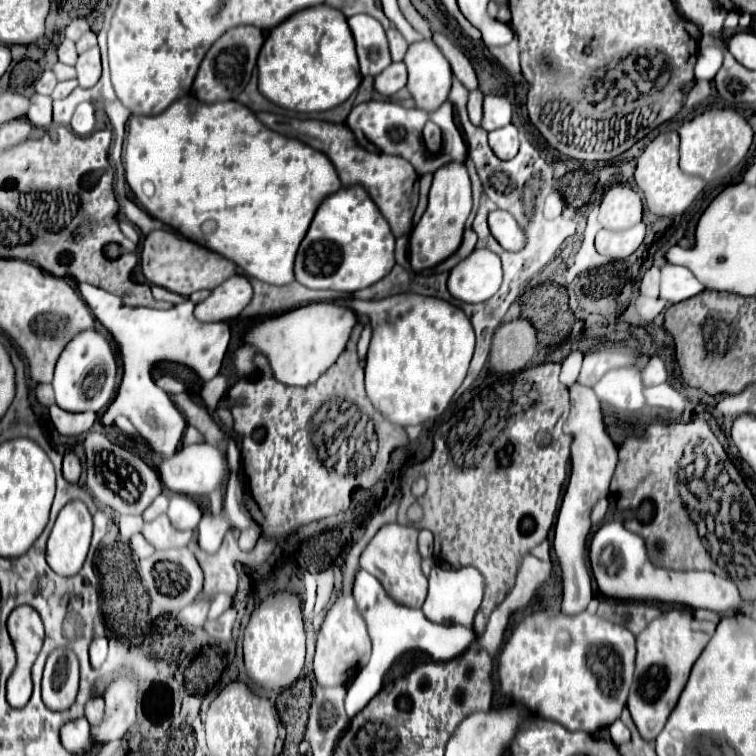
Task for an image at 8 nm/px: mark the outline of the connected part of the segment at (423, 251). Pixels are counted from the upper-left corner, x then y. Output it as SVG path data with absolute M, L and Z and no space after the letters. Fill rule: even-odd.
M443 165L433 175L433 185L429 191L429 205L421 221L413 227L409 235L409 263L413 271L435 267L457 251L463 237L465 221L471 213L471 183L465 165Z

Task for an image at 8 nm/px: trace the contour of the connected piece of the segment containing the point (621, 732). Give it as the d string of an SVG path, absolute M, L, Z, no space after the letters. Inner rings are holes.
M615 721L615 723L609 727L609 735L611 735L611 741L613 741L617 747L629 741L629 729L623 725L623 721Z

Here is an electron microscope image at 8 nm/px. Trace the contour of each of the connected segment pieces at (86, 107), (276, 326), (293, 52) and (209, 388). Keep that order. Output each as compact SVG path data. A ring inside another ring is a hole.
M89 101L81 103L71 119L71 129L77 133L77 135L89 135L95 127L95 109Z
M319 301L249 325L243 333L243 341L267 357L277 381L295 387L307 387L337 361L355 325L355 311L333 301Z
M325 3L301 9L277 25L263 43L257 69L259 91L269 101L299 113L333 109L361 83L355 41L347 19Z
M217 375L215 379L211 379L209 383L203 385L201 389L201 399L205 401L207 408L214 412L218 407L218 403L221 400L221 397L225 395L227 391L227 379L223 375Z

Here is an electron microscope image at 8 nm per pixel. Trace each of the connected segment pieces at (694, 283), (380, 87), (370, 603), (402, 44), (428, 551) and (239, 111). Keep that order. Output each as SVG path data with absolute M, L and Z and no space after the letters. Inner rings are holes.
M665 263L661 267L661 297L665 301L679 303L701 291L703 291L703 285L689 269L671 265L671 263Z
M391 63L385 67L373 81L375 91L379 91L383 97L395 95L399 89L403 89L407 83L407 69L403 63Z
M359 571L355 577L355 587L353 587L353 597L357 603L357 609L361 613L361 617L367 623L367 631L373 643L373 653L369 663L365 665L365 669L361 669L355 679L351 681L351 687L347 691L345 697L345 709L349 719L353 719L383 687L383 677L389 671L389 667L393 665L393 661L411 649L419 649L429 653L435 661L449 661L457 655L461 655L471 641L475 639L475 633L467 627L461 625L437 625L425 619L421 609L407 609L403 605L397 605L381 587L381 583L367 571Z
M391 27L389 31L387 31L387 39L389 39L389 51L391 51L391 59L393 61L403 61L403 57L405 57L405 51L407 51L407 41L403 39L403 35L395 29L395 27Z
M423 529L423 531L419 533L419 555L421 555L423 559L427 559L427 557L433 555L433 535L431 535L431 531L427 531L427 529Z
M187 95L159 115L129 117L129 135L123 159L127 183L136 200L149 211L151 217L237 261L247 277L255 277L271 285L287 285L295 279L295 253L317 207L325 197L341 189L339 175L327 155L297 139L271 131L249 107L239 101L209 105L197 101L193 95ZM209 221L215 221L217 227L207 233L203 231L203 225Z

